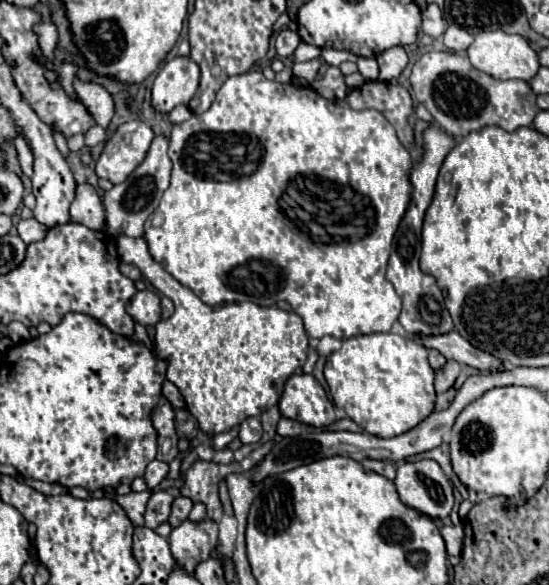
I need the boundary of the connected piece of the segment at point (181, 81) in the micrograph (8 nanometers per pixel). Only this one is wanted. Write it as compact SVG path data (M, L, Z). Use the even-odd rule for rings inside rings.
M190 57L166 61L152 85L152 107L158 113L170 113L176 105L186 105L198 89L200 71Z

